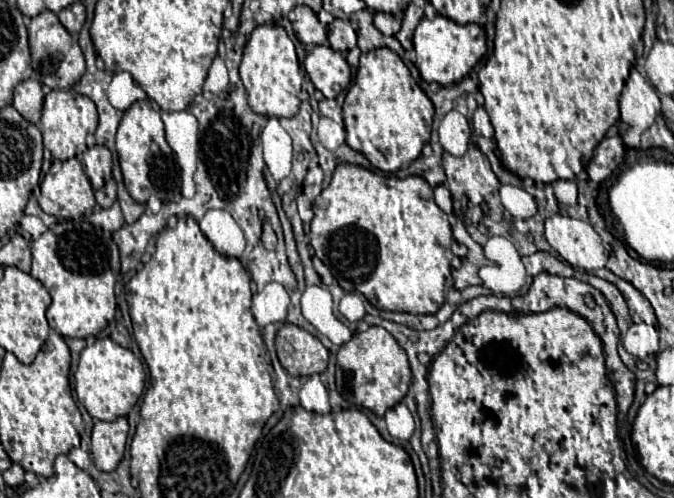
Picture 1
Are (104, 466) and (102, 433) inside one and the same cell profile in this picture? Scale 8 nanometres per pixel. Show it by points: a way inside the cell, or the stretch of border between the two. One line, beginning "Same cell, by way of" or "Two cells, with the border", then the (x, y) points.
Same cell, by way of (102, 449)

